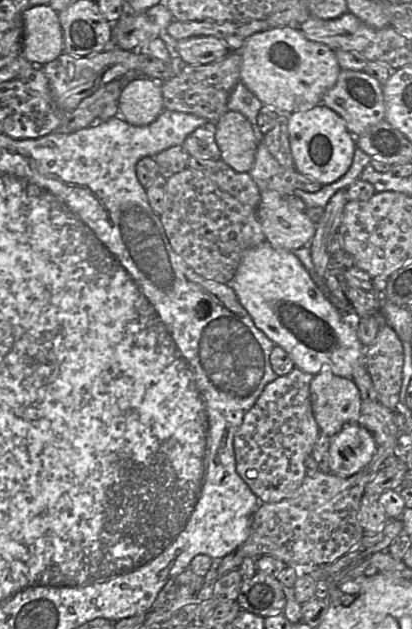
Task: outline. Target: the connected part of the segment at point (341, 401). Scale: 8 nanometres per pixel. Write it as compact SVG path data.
M323 370L311 380L310 400L320 433L330 438L346 424L358 423L362 400L352 379Z

